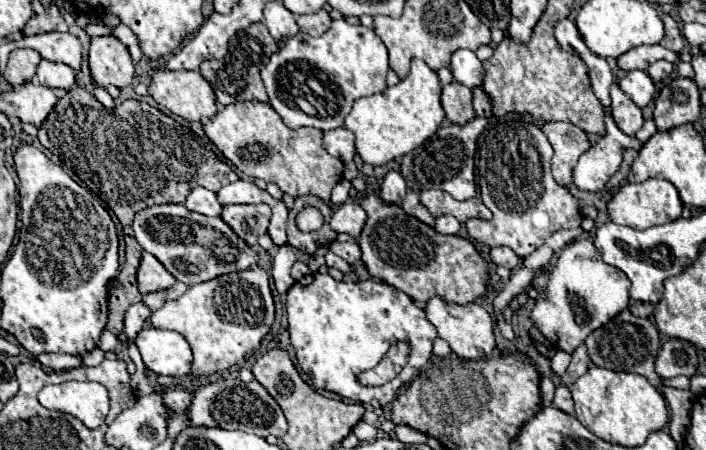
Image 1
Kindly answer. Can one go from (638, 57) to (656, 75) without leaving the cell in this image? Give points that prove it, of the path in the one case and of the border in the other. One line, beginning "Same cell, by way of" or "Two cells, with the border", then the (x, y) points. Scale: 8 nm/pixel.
Two cells, with the border (648, 71), (650, 64), (653, 64), (658, 60), (667, 60), (668, 62), (676, 64)

